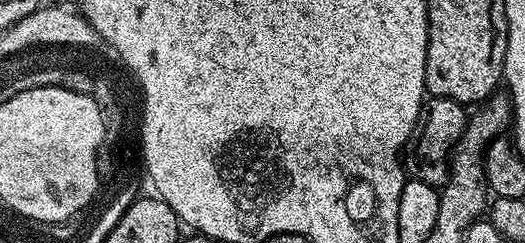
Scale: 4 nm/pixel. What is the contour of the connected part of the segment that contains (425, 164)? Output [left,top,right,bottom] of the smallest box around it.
[401,96,468,188]

